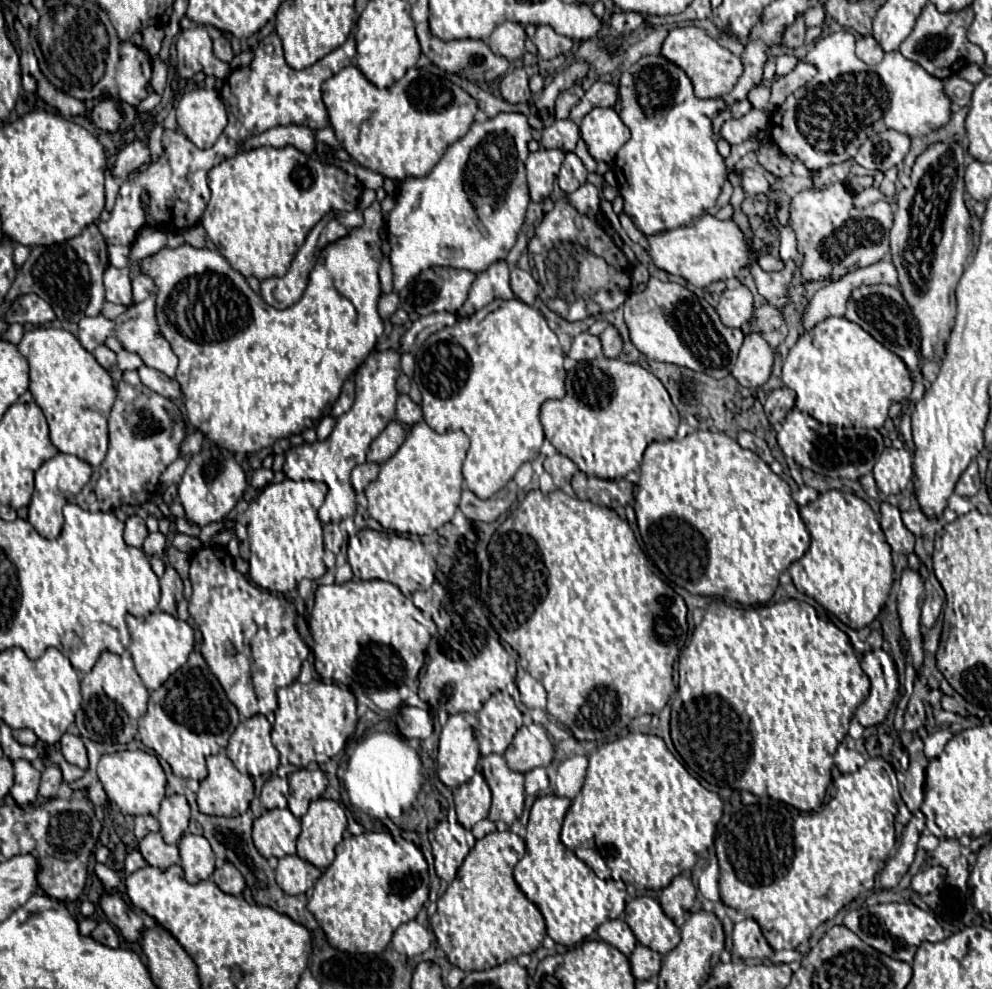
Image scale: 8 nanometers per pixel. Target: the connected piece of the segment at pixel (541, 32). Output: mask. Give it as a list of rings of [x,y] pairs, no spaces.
[[[538,25],[536,33],[532,37],[534,45],[538,47],[538,57],[542,59],[552,59],[560,53],[570,53],[572,49],[572,39],[566,39],[564,35],[558,35],[552,27],[546,25]]]

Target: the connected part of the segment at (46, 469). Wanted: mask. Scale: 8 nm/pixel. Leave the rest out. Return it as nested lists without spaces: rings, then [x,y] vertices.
[[[58,453],[52,459],[48,459],[38,471],[36,471],[36,489],[34,489],[34,497],[28,505],[28,521],[30,525],[46,539],[56,539],[58,533],[62,533],[62,525],[64,525],[64,517],[62,517],[62,507],[66,503],[72,501],[70,495],[78,495],[82,491],[82,487],[90,481],[92,477],[92,467],[78,459],[76,455],[66,455],[66,453]]]

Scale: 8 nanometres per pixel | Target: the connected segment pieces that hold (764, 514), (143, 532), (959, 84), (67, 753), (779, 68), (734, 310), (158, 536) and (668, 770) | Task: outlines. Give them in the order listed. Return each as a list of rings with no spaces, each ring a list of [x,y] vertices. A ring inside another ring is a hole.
[[[698,425],[690,430],[709,431],[694,431],[684,439],[666,443],[650,443],[644,453],[634,510],[646,555],[668,581],[694,595],[720,595],[740,605],[764,605],[772,599],[782,569],[798,561],[810,547],[810,533],[800,519],[788,483],[756,453],[742,449],[734,441],[739,431],[730,437],[722,431],[698,429]]]
[[[136,515],[134,517],[128,517],[126,529],[124,529],[124,541],[128,545],[132,545],[132,547],[142,547],[146,535],[148,535],[148,529],[144,525],[144,519],[140,519]]]
[[[958,75],[944,79],[944,91],[946,91],[946,95],[950,97],[952,103],[958,103],[962,107],[968,105],[968,99],[972,95],[972,89],[974,89],[974,85],[968,83],[968,81],[964,81],[964,79],[960,79]],[[960,95],[964,95],[964,99]]]
[[[66,733],[60,739],[60,749],[62,749],[62,755],[68,763],[78,765],[80,769],[88,769],[88,755],[86,755],[86,747],[80,737]]]
[[[792,53],[780,55],[780,57],[776,59],[776,75],[786,75],[786,73],[790,73],[796,65],[798,65],[798,57],[794,57]]]
[[[744,285],[730,287],[720,295],[716,311],[726,327],[742,327],[754,311],[752,293]]]
[[[158,531],[158,533],[150,533],[146,545],[142,547],[146,555],[154,555],[154,557],[162,558],[164,555],[164,545],[166,545],[166,537]]]
[[[628,733],[622,739],[616,739],[612,743],[604,743],[600,745],[592,755],[590,755],[590,765],[588,765],[588,775],[584,781],[582,791],[578,793],[578,797],[572,799],[572,805],[568,809],[568,813],[564,818],[560,838],[562,843],[569,849],[570,843],[574,843],[574,853],[578,859],[582,859],[600,879],[616,879],[616,881],[624,881],[624,883],[632,883],[644,889],[654,889],[660,891],[664,889],[676,875],[680,875],[682,871],[688,871],[694,867],[694,863],[700,858],[700,853],[706,853],[708,848],[714,844],[714,833],[716,833],[716,823],[722,819],[722,799],[715,792],[704,789],[698,780],[690,773],[687,768],[674,756],[666,743],[656,737],[656,735],[644,735],[644,733]]]

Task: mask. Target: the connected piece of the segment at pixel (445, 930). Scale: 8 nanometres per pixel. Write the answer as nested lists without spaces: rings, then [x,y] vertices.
[[[494,831],[476,841],[466,855],[456,879],[438,899],[430,927],[448,961],[470,973],[492,969],[522,953],[534,953],[546,937],[546,923],[540,909],[520,891],[512,877],[514,865],[526,853],[524,841],[512,831]]]

